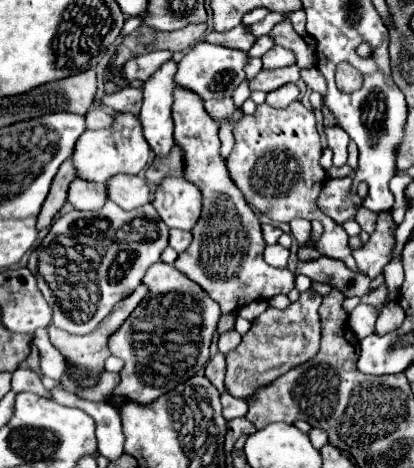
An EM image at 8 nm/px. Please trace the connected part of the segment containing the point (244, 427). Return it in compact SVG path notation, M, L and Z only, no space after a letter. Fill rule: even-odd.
M236 418L236 420L228 422L228 434L226 434L226 446L224 446L226 452L232 450L234 442L236 442L242 434L254 434L254 432L256 432L254 424L252 424L250 420L246 420L246 418Z

